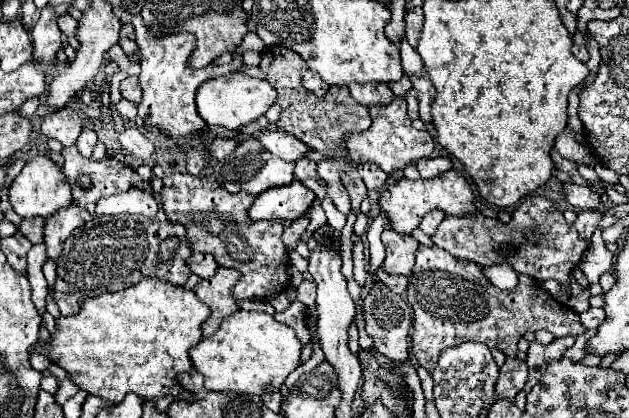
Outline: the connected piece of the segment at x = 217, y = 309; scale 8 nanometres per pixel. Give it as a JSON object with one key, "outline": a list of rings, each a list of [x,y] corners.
{"outline":[[[218,268],[218,272],[210,280],[202,280],[194,288],[194,294],[212,310],[212,314],[206,318],[206,324],[202,326],[204,338],[208,338],[212,332],[216,332],[220,322],[238,310],[236,300],[230,294],[234,284],[238,282],[238,278],[240,278],[240,274],[236,270]]]}

